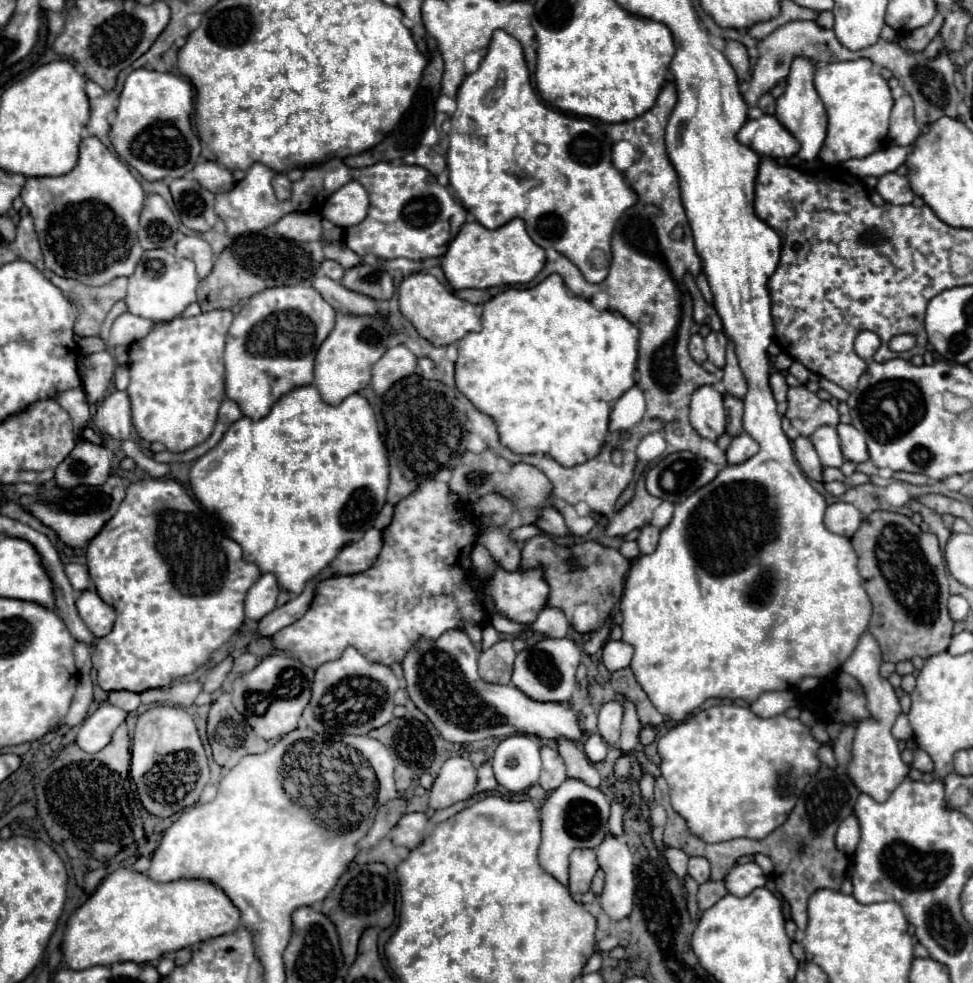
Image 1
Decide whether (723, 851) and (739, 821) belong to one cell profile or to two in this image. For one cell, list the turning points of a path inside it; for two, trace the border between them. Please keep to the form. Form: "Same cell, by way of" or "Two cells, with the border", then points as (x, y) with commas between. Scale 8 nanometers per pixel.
Two cells, with the border (690, 830), (690, 832), (694, 833), (694, 836), (697, 836), (704, 842), (718, 843), (743, 837), (761, 840), (778, 828)

